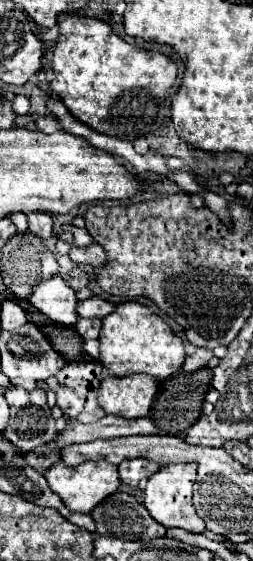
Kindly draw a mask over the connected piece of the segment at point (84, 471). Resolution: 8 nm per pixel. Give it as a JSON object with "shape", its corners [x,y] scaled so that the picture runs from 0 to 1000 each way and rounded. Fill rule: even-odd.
{"shape":[[[229,820],[213,831],[198,831],[182,838],[182,856],[190,856],[190,866],[198,873],[213,873],[245,895],[269,902],[277,913],[324,913],[324,916],[356,916],[364,906],[403,895],[403,888],[419,888],[427,881],[458,877],[466,873],[466,831],[435,827],[435,824],[411,824],[411,820],[387,820],[387,824],[324,824],[308,831],[269,831],[253,827],[245,820]]]}

